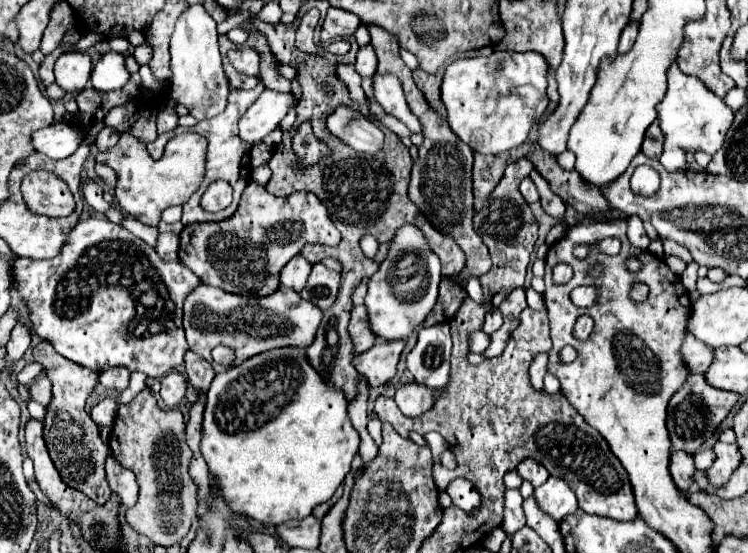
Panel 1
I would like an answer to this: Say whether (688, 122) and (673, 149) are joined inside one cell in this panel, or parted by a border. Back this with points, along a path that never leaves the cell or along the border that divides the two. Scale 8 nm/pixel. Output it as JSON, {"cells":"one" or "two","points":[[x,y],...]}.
{"cells":"one","points":[[678,136]]}

